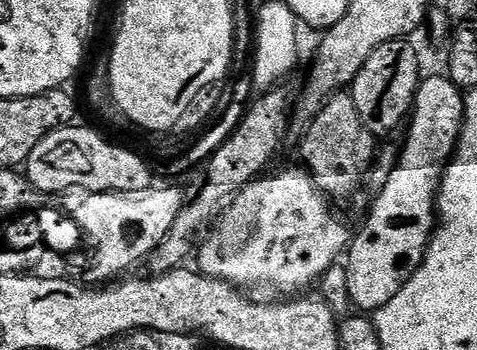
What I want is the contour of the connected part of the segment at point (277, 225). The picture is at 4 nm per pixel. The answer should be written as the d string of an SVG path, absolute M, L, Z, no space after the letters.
M303 167L297 169L280 169L277 173L272 173L269 177L267 175L260 175L255 180L249 182L243 189L240 190L234 197L231 198L220 209L218 216L211 222L210 228L212 230L208 233L208 238L204 242L199 242L198 248L194 253L194 260L196 259L199 272L204 273L207 277L214 279L222 279L229 281L230 284L239 287L244 291L253 291L252 289L265 289L265 294L268 295L300 295L308 289L336 260L345 256L346 250L350 244L350 232L348 233L348 225L339 217L338 214L332 213L334 208L333 202L324 196L324 192L314 183L311 173Z

